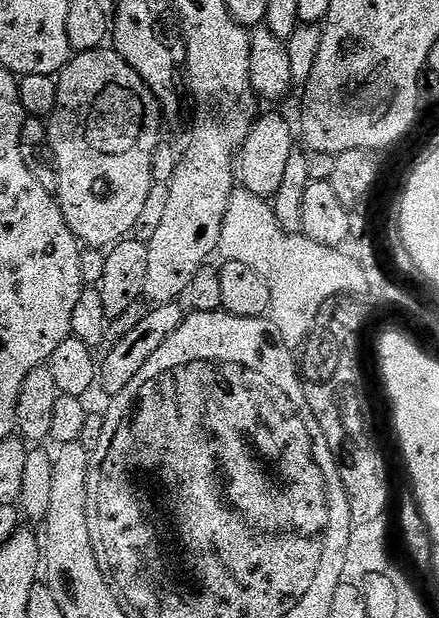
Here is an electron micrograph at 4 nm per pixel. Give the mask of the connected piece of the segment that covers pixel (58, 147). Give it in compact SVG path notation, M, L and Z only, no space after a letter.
M102 47L86 53L78 53L61 70L57 77L57 105L53 108L47 121L47 145L48 148L53 148L53 161L57 164L57 189L55 185L57 204L63 211L63 219L67 223L67 227L71 227L71 231L76 235L78 242L89 247L112 247L118 241L128 238L136 230L139 215L143 215L143 207L147 203L147 195L155 184L151 175L151 159L155 147L162 140L161 125L163 126L161 104L155 99L155 95L147 87L147 83L143 83L141 76L112 48Z

